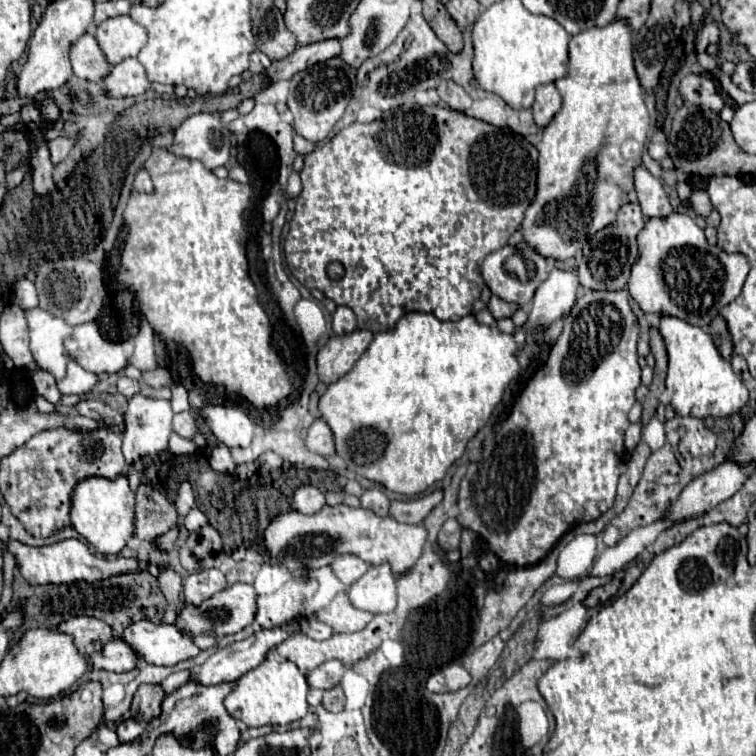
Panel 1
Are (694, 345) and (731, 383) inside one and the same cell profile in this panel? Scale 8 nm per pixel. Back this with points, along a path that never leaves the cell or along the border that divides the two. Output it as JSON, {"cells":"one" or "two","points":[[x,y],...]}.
{"cells":"one","points":[[710,364]]}

